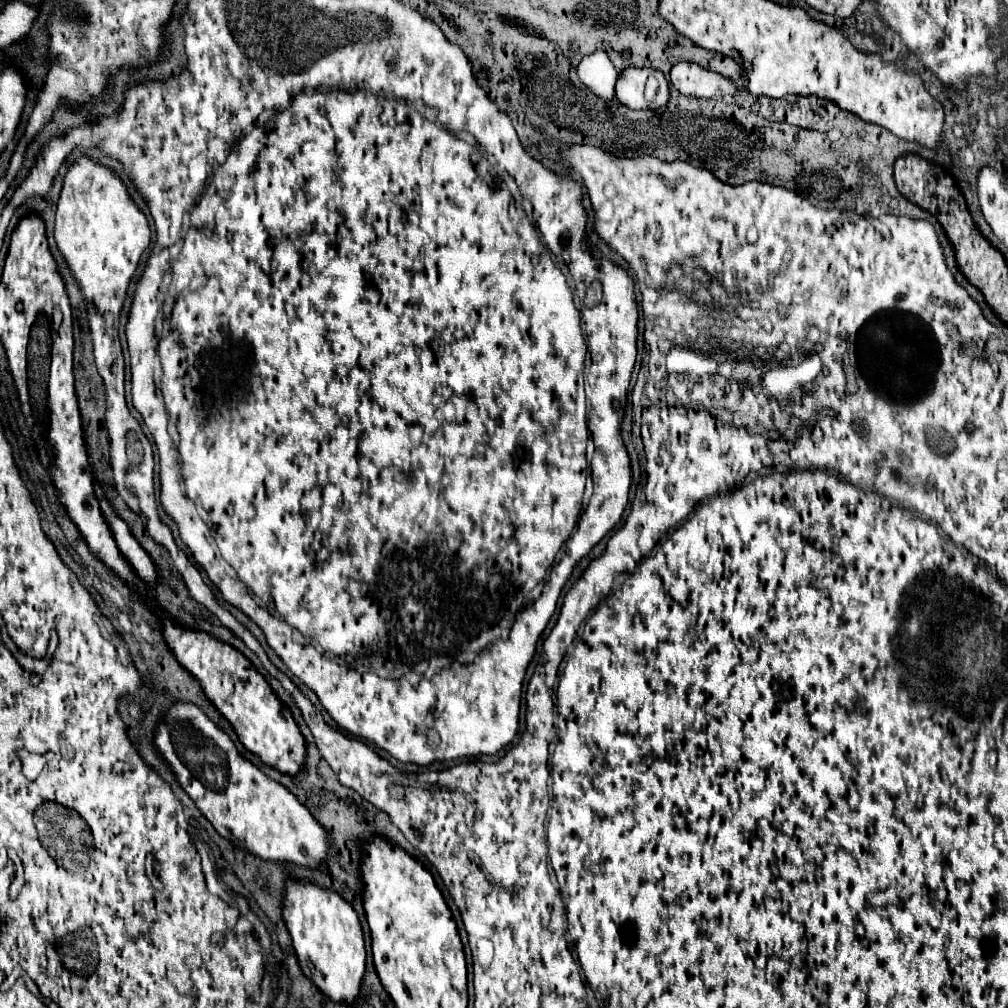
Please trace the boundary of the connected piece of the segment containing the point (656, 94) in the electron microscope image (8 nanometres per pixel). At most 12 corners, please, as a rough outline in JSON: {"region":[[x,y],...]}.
{"region":[[628,67],[616,95],[634,111],[664,111],[662,71]]}

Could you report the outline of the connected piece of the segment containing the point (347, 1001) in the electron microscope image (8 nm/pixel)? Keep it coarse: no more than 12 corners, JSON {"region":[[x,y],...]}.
{"region":[[290,881],[282,915],[304,975],[352,1007],[366,975],[352,905]]}

